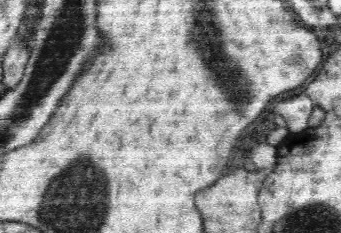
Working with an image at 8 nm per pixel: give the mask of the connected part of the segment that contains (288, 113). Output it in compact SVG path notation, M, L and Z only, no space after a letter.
M302 93L279 102L276 106L276 114L280 114L286 120L289 132L300 133L309 128L308 120L314 106L313 100Z

